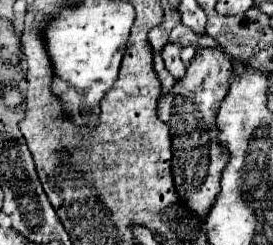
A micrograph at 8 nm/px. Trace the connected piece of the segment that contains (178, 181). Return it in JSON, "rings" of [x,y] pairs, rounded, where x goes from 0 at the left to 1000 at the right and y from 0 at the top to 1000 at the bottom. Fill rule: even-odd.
{"rings":[[[722,204],[707,253],[685,269],[678,310],[641,335],[619,384],[590,384],[582,400],[582,482],[626,531],[626,702],[641,776],[656,816],[729,906],[758,890],[780,824],[802,800],[810,694],[839,653],[839,620],[795,580],[795,457],[810,408],[839,376],[846,286],[846,237],[817,204]]]}

